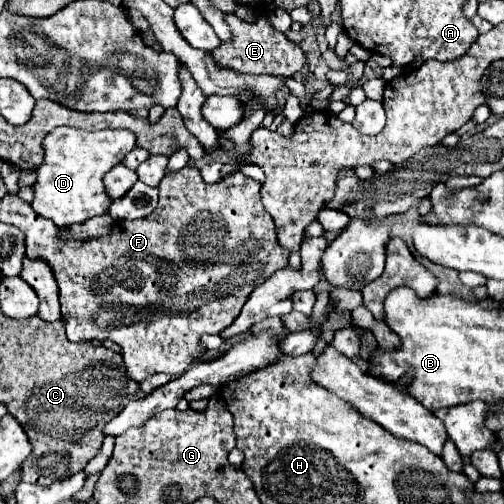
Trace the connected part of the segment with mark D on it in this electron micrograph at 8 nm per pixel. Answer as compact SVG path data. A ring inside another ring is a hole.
M57 127L51 133L45 135L43 139L43 151L45 159L37 167L37 181L33 185L33 201L31 207L37 215L43 215L51 219L57 227L69 227L73 223L85 223L91 217L107 213L111 201L105 193L103 177L105 173L115 167L117 163L123 161L123 157L135 149L137 137L129 129L105 129L105 131L83 131L83 129L73 129L73 127Z

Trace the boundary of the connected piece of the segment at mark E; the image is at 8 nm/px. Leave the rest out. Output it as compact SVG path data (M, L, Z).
M225 15L225 21L229 23L235 39L231 43L223 43L219 49L215 49L211 55L217 63L247 75L279 75L279 77L293 77L299 73L305 65L305 53L299 45L295 45L287 35L275 31L271 27L269 17L261 15L255 23L241 21L237 15Z

